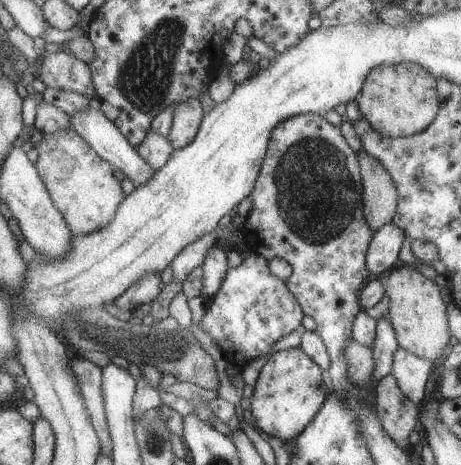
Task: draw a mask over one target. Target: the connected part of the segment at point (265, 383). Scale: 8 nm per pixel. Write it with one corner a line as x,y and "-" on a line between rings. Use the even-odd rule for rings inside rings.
299,347
271,353
265,359
250,396
250,413
257,429
285,443
316,416
329,392
322,380
324,372

